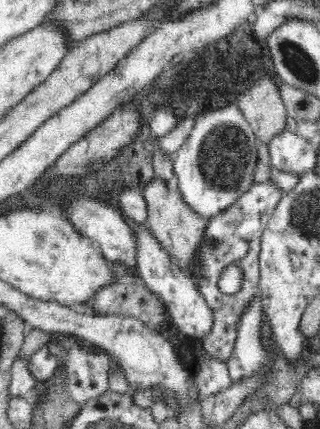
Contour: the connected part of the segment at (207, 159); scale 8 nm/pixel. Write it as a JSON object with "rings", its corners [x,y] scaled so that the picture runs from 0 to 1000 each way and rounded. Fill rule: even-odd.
{"rings":[[[738,238],[616,268],[588,326],[538,366],[556,448],[584,483],[609,501],[650,513],[741,473],[794,427],[809,340],[813,329]]]}

